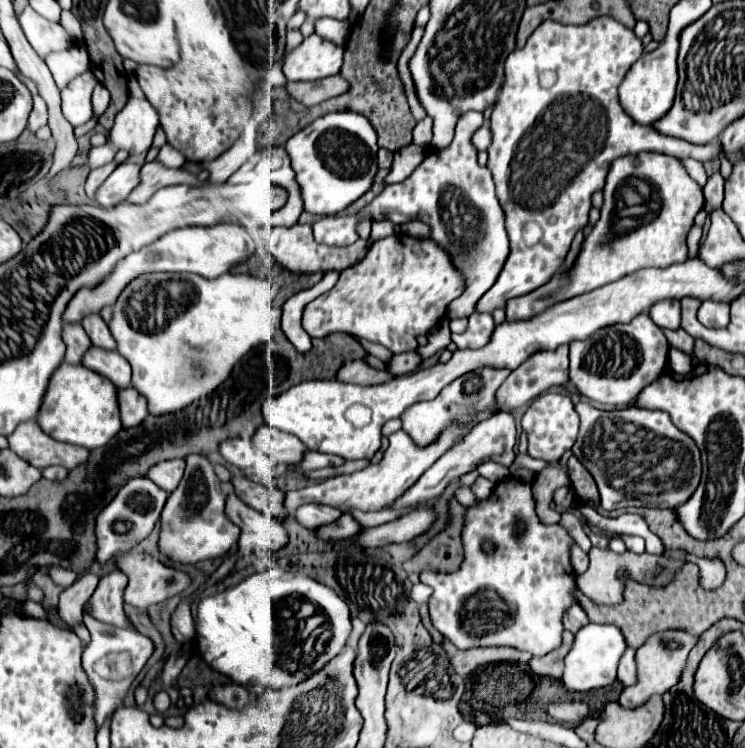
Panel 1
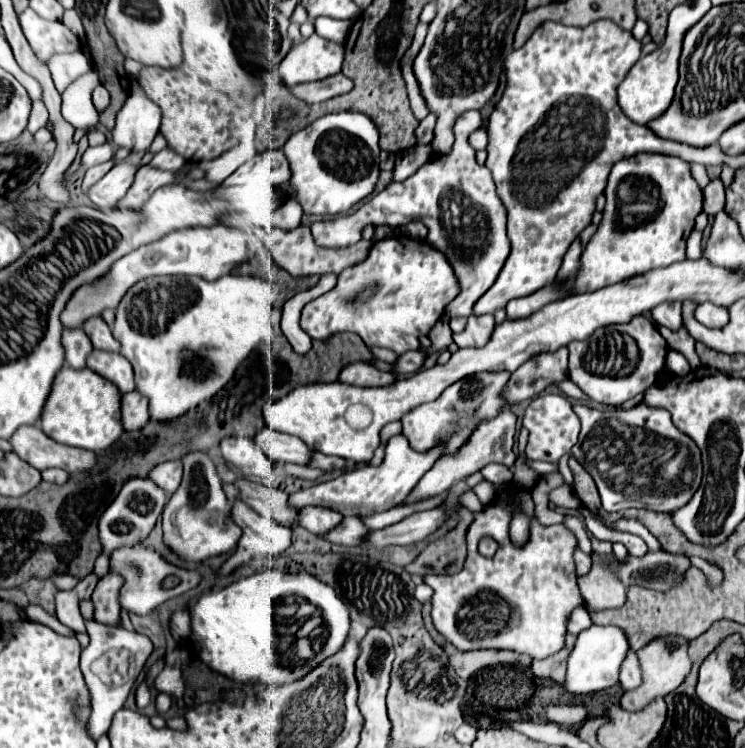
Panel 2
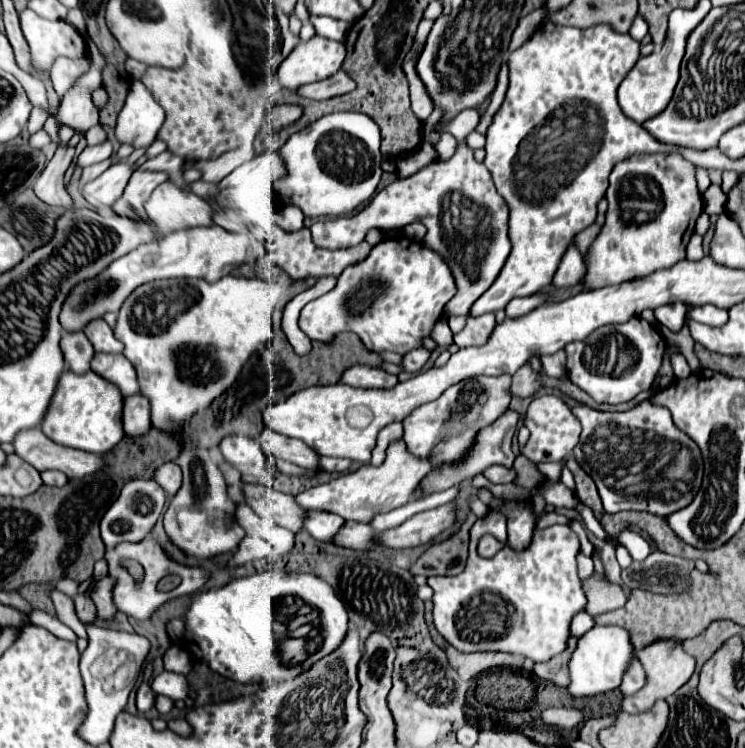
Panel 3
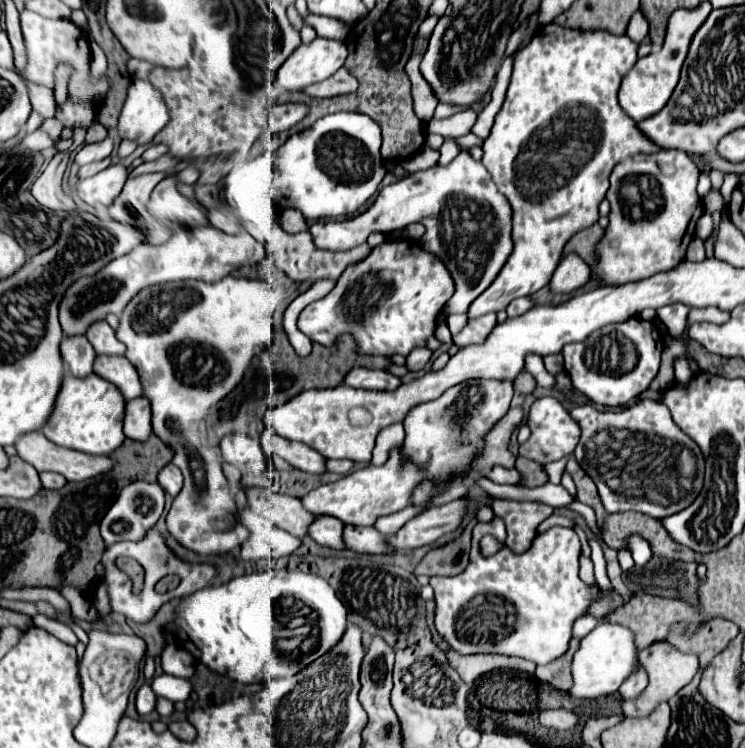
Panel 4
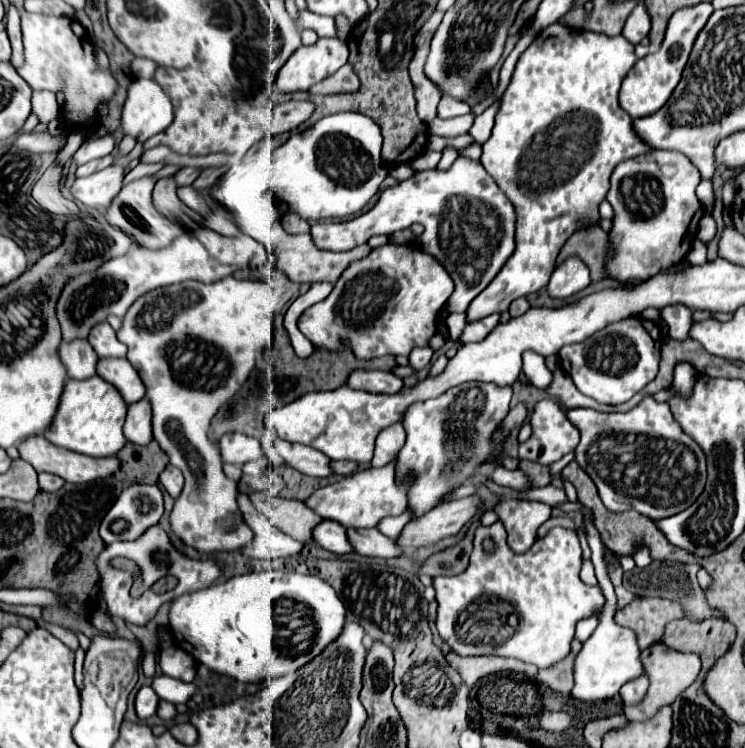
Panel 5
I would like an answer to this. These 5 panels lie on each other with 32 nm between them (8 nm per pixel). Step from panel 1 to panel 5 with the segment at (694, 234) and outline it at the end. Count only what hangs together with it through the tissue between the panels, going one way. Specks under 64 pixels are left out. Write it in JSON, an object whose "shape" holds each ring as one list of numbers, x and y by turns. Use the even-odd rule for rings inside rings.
{"shape":[[694,239,686,259,693,265,702,265,707,262,707,247,699,239]]}

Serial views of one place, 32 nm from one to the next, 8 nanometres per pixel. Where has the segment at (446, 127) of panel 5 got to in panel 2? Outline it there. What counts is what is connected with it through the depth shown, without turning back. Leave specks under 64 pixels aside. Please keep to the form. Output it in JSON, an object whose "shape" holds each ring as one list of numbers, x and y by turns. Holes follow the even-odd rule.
{"shape":[[478,110,460,114,454,122,454,148,448,156,434,156,404,182,388,184,352,216,314,222,310,226,314,242,326,248,344,248,360,242,366,226,398,228,412,220,425,220,429,230,426,242,446,256,460,284,460,294,446,306,446,312,448,316,470,316,472,306,494,284,510,254,510,240,506,236,506,208,496,194,490,170,476,162,476,152,468,144,468,136,480,126,482,116]]}

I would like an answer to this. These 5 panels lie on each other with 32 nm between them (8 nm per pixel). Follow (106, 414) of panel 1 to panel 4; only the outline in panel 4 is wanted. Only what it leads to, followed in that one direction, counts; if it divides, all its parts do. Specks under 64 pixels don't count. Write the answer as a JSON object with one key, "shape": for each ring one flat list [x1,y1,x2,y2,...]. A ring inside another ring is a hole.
{"shape":[[96,374,84,380,66,376,62,382,62,394,58,394,58,406,54,406,54,414,50,416,50,422,46,422,42,432,50,442,58,446,92,456,108,456,126,440,126,436,122,434,124,412,126,400,114,384]]}

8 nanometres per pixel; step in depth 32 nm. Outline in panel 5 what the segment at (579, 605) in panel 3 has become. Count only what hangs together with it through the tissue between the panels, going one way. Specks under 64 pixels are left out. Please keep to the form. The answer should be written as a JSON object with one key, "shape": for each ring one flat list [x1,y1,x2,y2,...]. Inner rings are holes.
{"shape":[[502,522,480,526,474,538,474,552,470,566,456,576,436,576,438,618,436,628,442,640,460,656,504,656,516,658,538,668,550,668,570,654,576,624,584,618,596,616,604,606,604,594,596,586,586,586,580,580,582,550,578,534,568,528,552,528,542,540,536,540,526,554,516,554,506,544,506,530],[492,538,494,550,484,550,484,540]]}

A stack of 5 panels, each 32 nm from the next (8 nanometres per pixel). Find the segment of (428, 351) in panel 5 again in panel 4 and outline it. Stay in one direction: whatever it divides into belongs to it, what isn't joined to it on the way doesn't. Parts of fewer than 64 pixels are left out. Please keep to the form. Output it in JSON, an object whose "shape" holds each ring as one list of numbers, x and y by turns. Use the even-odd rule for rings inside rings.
{"shape":[[414,348,414,350,408,354,408,358,406,358,408,370,414,370,414,372,422,370,422,368,428,364,430,356,432,356,432,350,430,350,430,348]]}

